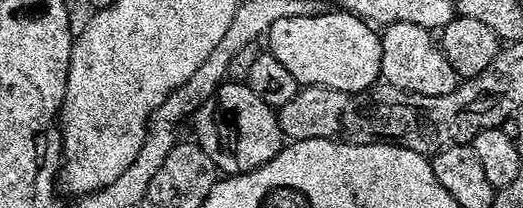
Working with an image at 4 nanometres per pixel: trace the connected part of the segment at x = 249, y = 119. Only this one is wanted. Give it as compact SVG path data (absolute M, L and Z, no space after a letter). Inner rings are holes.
M225 81L217 92L219 107L227 114L229 122L235 126L235 143L222 143L215 135L201 139L201 146L220 172L231 170L254 172L265 165L285 146L285 136L279 127L279 116L257 93L253 93L246 82L231 83Z

